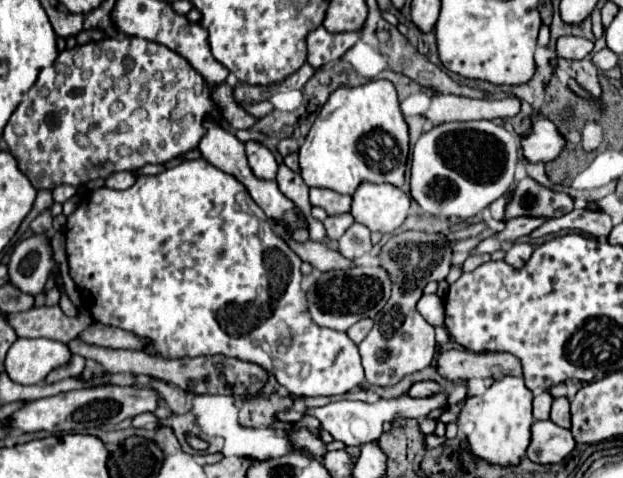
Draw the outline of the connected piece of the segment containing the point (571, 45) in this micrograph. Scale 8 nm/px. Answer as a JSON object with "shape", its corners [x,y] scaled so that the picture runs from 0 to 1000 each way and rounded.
{"shape":[[[907,75],[894,84],[894,117],[910,126],[936,126],[942,113],[952,109],[952,88],[942,79]]]}

